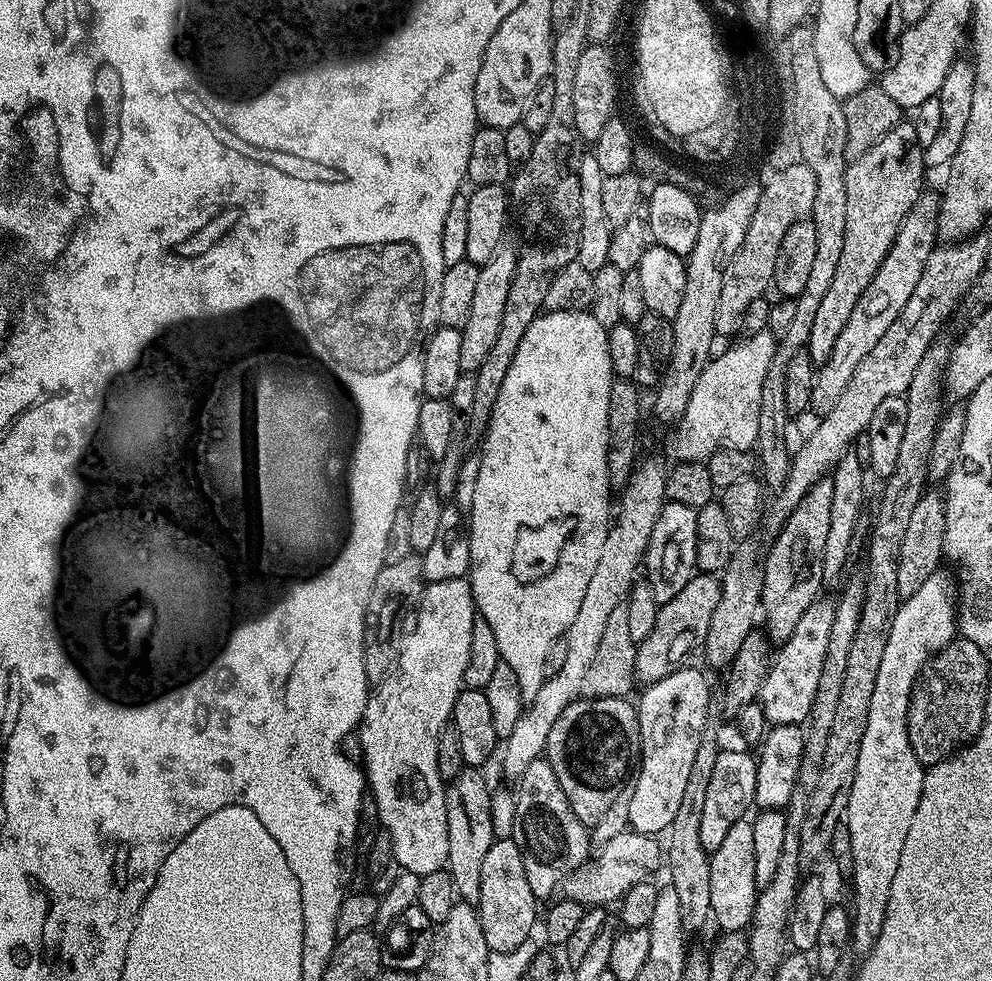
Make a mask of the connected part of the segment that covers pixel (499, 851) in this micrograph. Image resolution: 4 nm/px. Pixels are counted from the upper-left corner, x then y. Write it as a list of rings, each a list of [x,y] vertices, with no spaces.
[[[511,838],[493,839],[486,858],[482,861],[482,886],[478,889],[478,911],[482,922],[482,935],[486,938],[489,952],[509,952],[522,946],[533,935],[532,927],[537,927],[538,901],[530,882],[526,878],[526,866],[522,850]]]

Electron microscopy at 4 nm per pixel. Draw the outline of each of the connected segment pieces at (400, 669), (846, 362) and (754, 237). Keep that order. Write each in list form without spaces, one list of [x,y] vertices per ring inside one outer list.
[[[466,578],[427,583],[416,607],[412,624],[414,628],[411,627],[405,635],[391,674],[369,695],[364,717],[358,725],[360,748],[364,751],[364,768],[368,771],[368,784],[372,787],[370,796],[378,806],[382,828],[389,831],[393,839],[396,863],[403,871],[413,872],[420,877],[441,871],[448,862],[447,789],[445,781],[438,774],[437,740],[441,730],[449,725],[457,694],[463,689],[475,617],[472,585]]]
[[[939,191],[921,192],[918,202],[910,206],[902,226],[898,226],[898,234],[886,258],[882,258],[878,274],[874,274],[874,278],[870,278],[870,286],[862,290],[862,298],[858,298],[846,326],[842,326],[842,331],[834,341],[834,350],[830,350],[830,358],[826,363],[819,365],[810,394],[810,408],[813,413],[816,411],[816,414],[823,414],[834,410],[838,397],[846,390],[846,382],[854,378],[854,370],[858,370],[862,358],[866,358],[866,354],[870,354],[873,346],[881,340],[882,334],[886,334],[890,322],[894,322],[894,318],[902,314],[902,306],[910,302],[910,294],[913,293],[914,286],[921,281],[922,270],[930,267],[932,251],[938,245],[936,227],[940,213],[940,198]]]
[[[803,162],[786,163],[785,172],[781,172],[774,180],[768,181],[768,191],[761,200],[761,212],[756,212],[752,228],[745,241],[744,250],[739,251],[732,268],[722,274],[722,294],[718,297],[718,314],[714,314],[714,326],[717,337],[732,336],[742,329],[742,314],[746,314],[746,306],[754,302],[754,298],[764,296],[772,284],[774,262],[778,262],[778,246],[782,246],[782,237],[786,230],[794,226],[796,220],[803,220],[814,206],[814,170]]]

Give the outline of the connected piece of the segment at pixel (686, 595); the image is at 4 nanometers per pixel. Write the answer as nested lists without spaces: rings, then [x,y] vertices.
[[[700,572],[692,577],[686,586],[670,602],[660,605],[658,618],[654,618],[654,630],[646,634],[646,638],[636,646],[637,658],[634,661],[635,679],[647,686],[666,678],[685,663],[684,660],[692,651],[703,645],[710,630],[710,618],[714,618],[714,610],[718,610],[718,598],[722,598],[722,583],[719,575]]]

